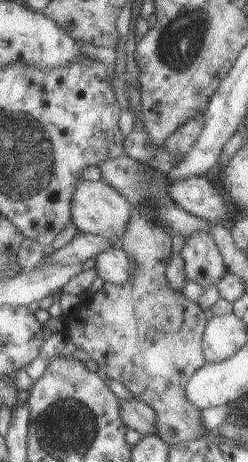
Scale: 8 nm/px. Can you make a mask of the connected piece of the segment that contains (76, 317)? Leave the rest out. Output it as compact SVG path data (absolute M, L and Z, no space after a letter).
M131 209L131 216L118 244L134 264L134 274L123 285L104 283L88 298L63 316L64 334L75 346L76 353L90 359L99 367L99 374L120 382L137 401L143 402L155 414L156 434L167 446L201 439L207 432L202 424L200 411L191 407L184 396L187 380L204 364L200 341L207 320L202 309L181 293L172 292L166 282L166 267L171 256L171 237L151 218L152 211Z

